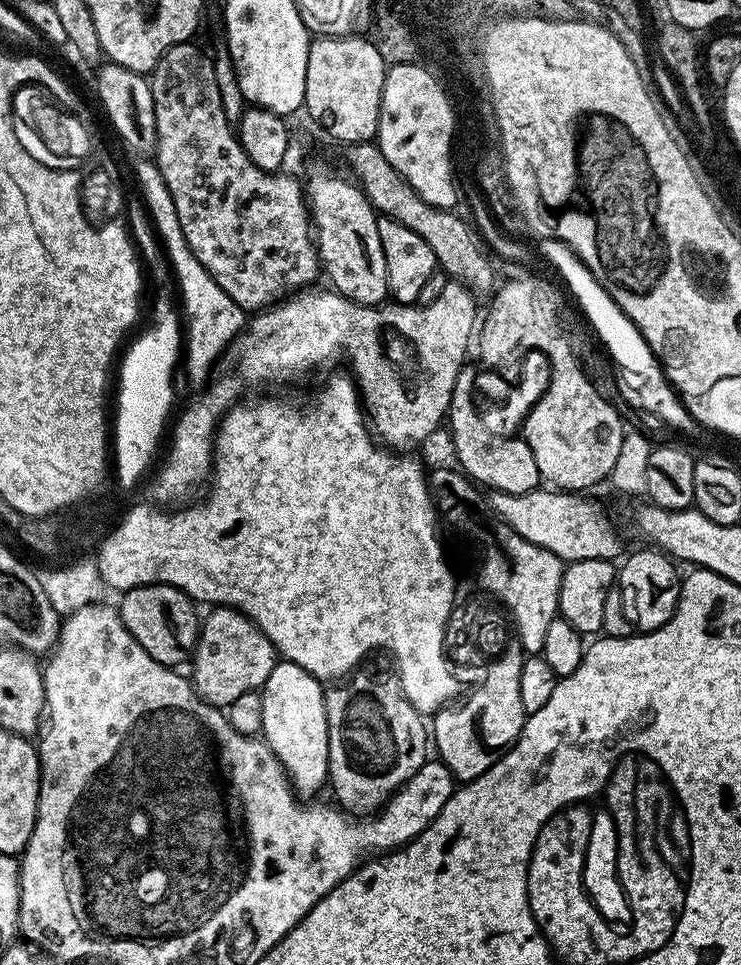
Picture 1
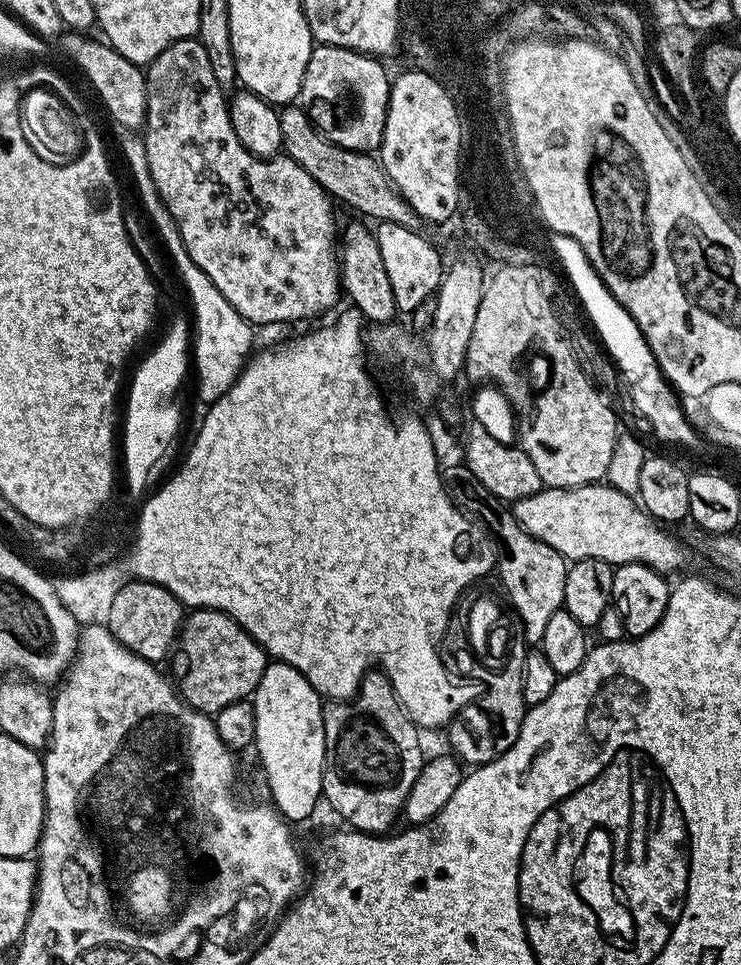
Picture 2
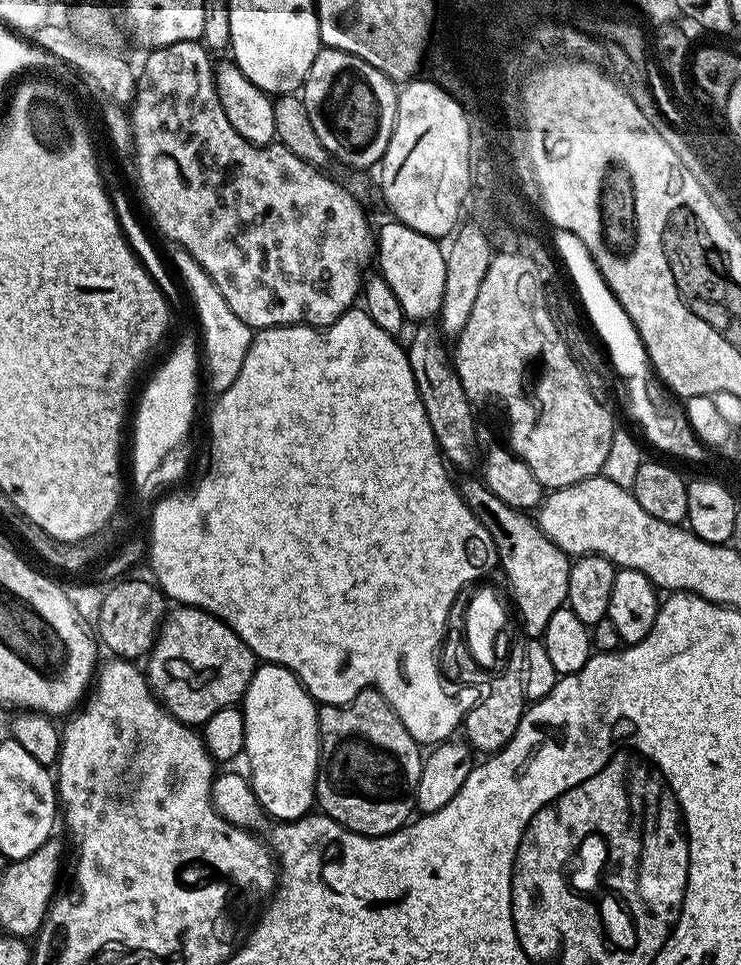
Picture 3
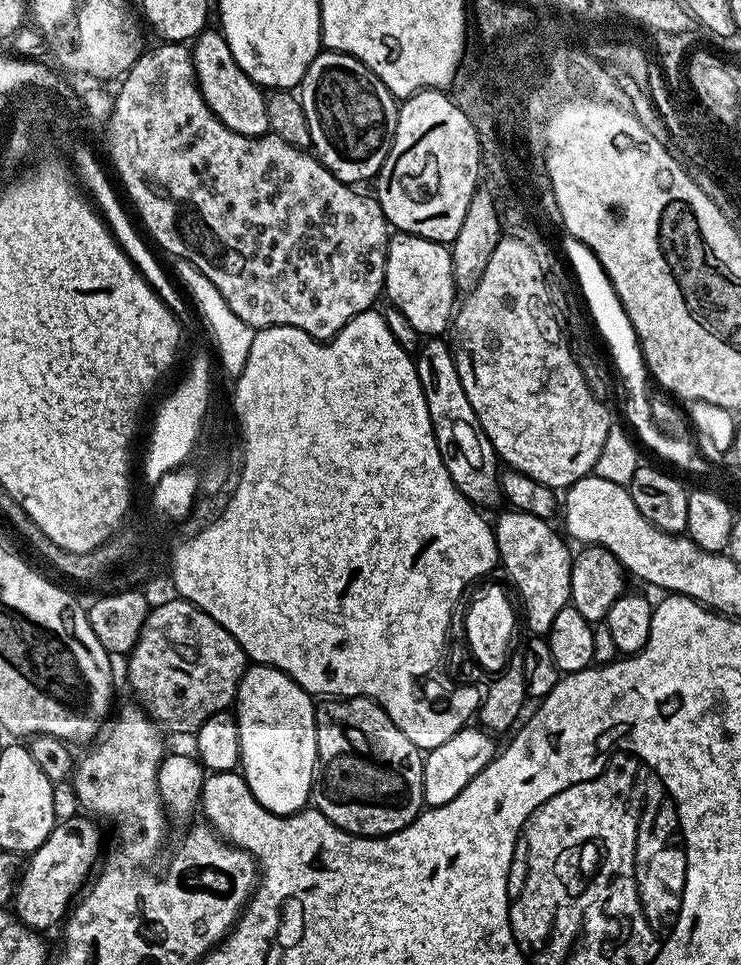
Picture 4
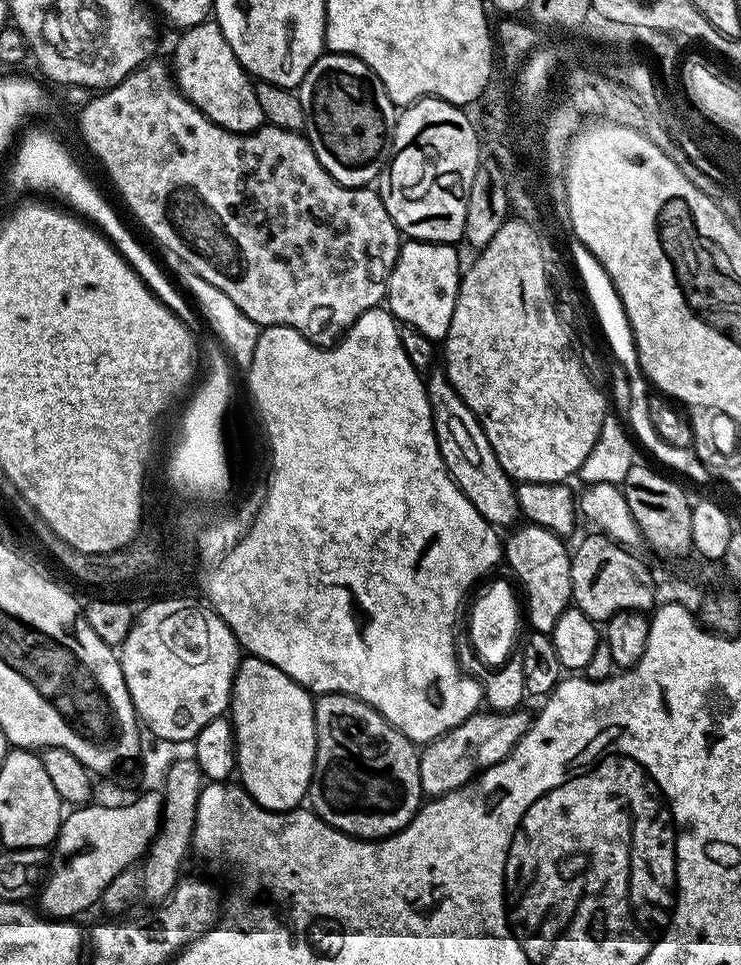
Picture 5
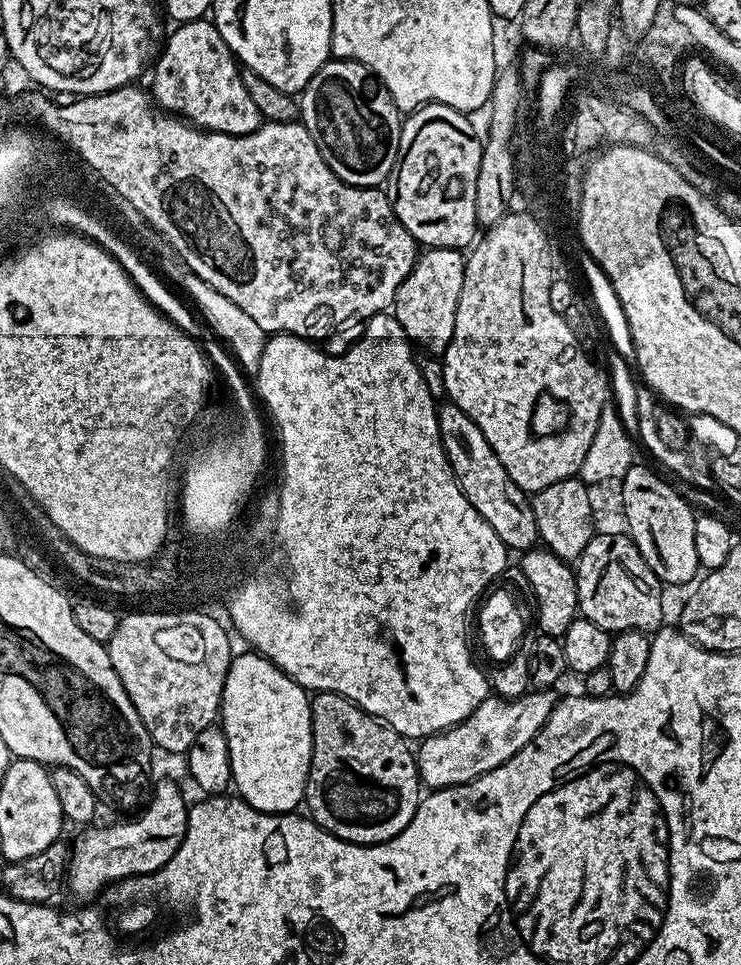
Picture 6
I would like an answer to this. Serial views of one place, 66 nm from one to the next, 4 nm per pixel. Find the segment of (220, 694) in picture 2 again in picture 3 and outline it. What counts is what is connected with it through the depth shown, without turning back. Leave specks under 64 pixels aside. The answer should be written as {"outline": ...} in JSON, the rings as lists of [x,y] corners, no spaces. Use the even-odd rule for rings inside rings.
{"outline":[[[176,606],[167,613],[166,619],[156,634],[156,642],[146,657],[146,675],[152,695],[168,709],[172,715],[193,726],[203,726],[218,710],[231,708],[243,697],[250,678],[256,673],[256,655],[238,638],[230,625],[224,624],[209,612],[200,608]]]}

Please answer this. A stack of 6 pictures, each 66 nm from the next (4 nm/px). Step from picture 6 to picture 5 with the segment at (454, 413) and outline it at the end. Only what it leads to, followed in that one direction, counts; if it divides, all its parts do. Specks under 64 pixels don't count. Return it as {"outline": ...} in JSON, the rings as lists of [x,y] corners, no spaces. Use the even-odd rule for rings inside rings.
{"outline":[[[433,371],[427,377],[426,387],[438,450],[442,454],[442,462],[446,462],[446,470],[452,475],[452,481],[464,491],[465,498],[489,524],[500,530],[508,527],[511,529],[521,519],[516,484],[512,477],[506,474],[506,470],[502,470],[474,410],[466,406],[458,390],[448,380],[447,371]]]}

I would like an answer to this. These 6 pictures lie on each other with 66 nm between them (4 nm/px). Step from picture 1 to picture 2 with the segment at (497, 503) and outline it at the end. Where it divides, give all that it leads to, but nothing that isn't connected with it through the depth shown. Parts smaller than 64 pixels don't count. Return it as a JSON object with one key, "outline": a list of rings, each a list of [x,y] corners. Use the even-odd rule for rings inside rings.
{"outline":[[[607,482],[583,484],[577,488],[541,488],[538,494],[522,498],[511,505],[519,524],[542,542],[564,557],[565,561],[601,560],[613,566],[622,564],[648,564],[654,570],[673,574],[688,564],[688,548],[676,536],[671,536],[667,527],[653,520],[633,497],[622,494],[622,490],[613,488]]]}

